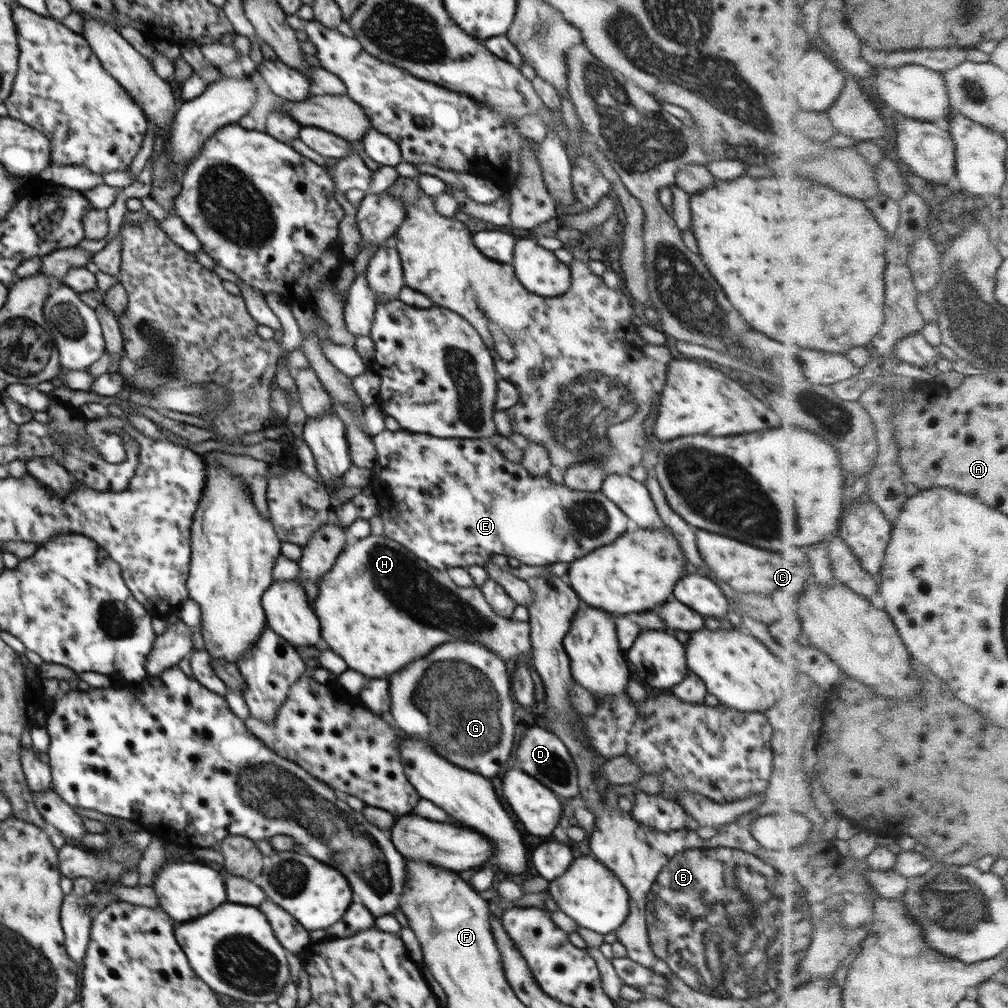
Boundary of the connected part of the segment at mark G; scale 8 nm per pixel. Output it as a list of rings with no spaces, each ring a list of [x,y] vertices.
[[[453,640],[440,644],[428,656],[410,662],[404,670],[396,671],[388,678],[392,724],[402,733],[426,741],[434,752],[460,768],[486,778],[492,778],[494,772],[503,774],[509,768],[508,756],[514,746],[512,742],[516,726],[513,718],[514,700],[510,696],[511,678],[506,670],[506,664],[498,653],[484,648],[478,641]]]

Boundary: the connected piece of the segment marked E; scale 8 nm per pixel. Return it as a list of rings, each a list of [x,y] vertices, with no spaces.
[[[384,429],[372,437],[377,458],[370,487],[384,496],[380,511],[393,511],[400,522],[384,522],[384,535],[399,542],[424,563],[446,571],[448,568],[483,566],[492,554],[513,556],[520,563],[544,566],[571,563],[588,552],[606,546],[626,530],[628,517],[600,491],[574,490],[564,483],[552,483],[548,473],[533,476],[518,462],[506,460],[489,438],[442,438],[404,429]]]

